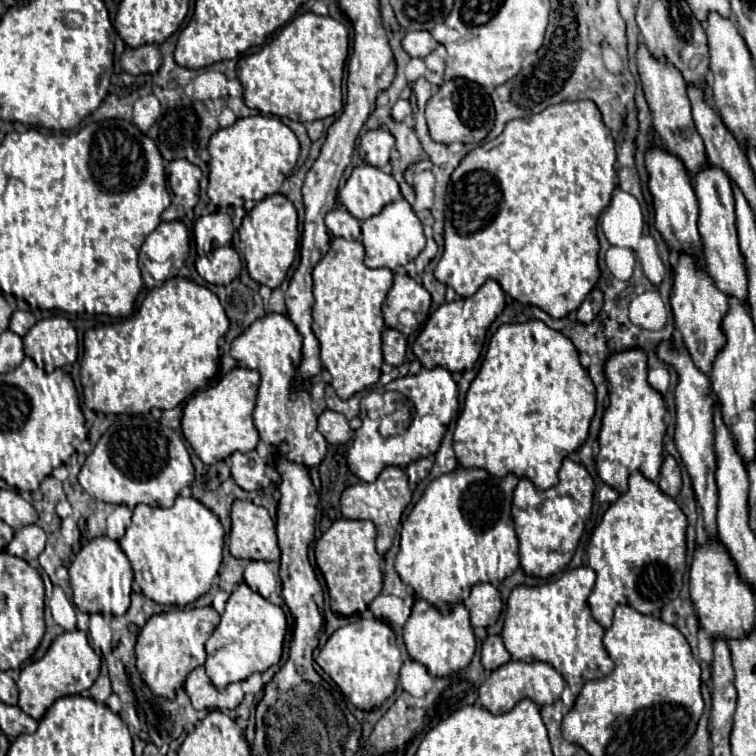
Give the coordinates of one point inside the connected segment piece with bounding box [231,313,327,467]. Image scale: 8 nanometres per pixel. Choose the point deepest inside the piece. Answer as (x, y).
(272, 345)

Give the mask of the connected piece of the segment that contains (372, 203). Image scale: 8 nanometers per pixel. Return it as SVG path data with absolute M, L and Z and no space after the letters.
M367 163L357 165L351 177L347 179L345 187L339 191L341 203L353 217L361 221L379 213L383 205L397 201L399 197L401 191L397 181L391 175Z

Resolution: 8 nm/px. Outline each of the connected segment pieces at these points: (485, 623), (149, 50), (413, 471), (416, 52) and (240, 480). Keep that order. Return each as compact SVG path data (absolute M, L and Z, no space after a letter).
M477 583L471 589L471 595L463 601L471 613L473 627L489 627L495 625L503 603L499 591L491 583Z
M143 45L137 49L125 49L121 55L121 67L131 75L141 73L157 73L161 67L161 53L155 45Z
M423 457L423 459L413 461L413 463L407 467L407 477L409 477L409 481L411 481L413 485L419 483L421 479L425 479L425 477L429 475L431 467L433 467L433 457Z
M411 31L403 39L403 47L411 57L427 57L439 43L431 37L429 31Z
M257 451L249 453L233 453L231 455L231 477L245 491L263 491L269 487L269 479L265 475L265 461L257 455Z

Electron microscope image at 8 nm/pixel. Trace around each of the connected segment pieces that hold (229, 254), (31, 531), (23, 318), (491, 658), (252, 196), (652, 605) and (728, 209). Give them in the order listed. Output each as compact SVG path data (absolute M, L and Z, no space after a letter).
M231 245L219 247L219 249L215 249L213 253L201 257L201 259L197 261L197 271L199 271L199 275L201 275L207 283L227 285L227 283L231 283L231 281L239 275L239 271L241 271L239 253L237 253Z
M27 525L19 531L15 531L15 537L11 539L11 543L7 545L7 553L21 557L25 561L33 561L41 555L43 547L45 547L47 535L39 525Z
M15 311L13 317L11 317L11 323L9 323L9 329L17 335L25 335L27 329L31 329L31 325L35 325L35 315L29 313L29 311Z
M489 635L483 641L483 647L481 647L481 663L483 663L485 671L493 671L493 669L505 665L507 661L511 661L511 655L505 649L501 637L499 635Z
M253 115L253 117L243 117L243 119L237 119L233 125L229 125L229 127L225 127L225 129L219 129L211 139L209 139L209 155L211 155L211 161L209 161L209 187L207 187L207 195L209 195L209 199L211 199L211 203L216 206L218 211L227 212L227 208L232 208L231 214L228 211L227 213L233 216L234 210L237 207L244 208L245 201L261 201L263 197L267 197L267 195L273 195L273 193L279 193L279 187L281 187L281 183L291 175L291 171L293 171L293 167L295 167L295 163L297 163L297 159L299 159L299 141L297 141L297 137L295 137L295 133L287 127L287 125L283 125L283 122L279 117L275 116L267 116L267 115Z
M633 471L627 493L619 495L605 511L587 547L589 565L597 573L589 607L599 625L605 629L611 627L617 605L631 605L639 613L655 615L665 603L677 599L687 569L685 531L687 517L675 499L665 495L657 483L643 477L641 471Z
M705 165L705 169L695 175L693 187L699 201L699 233L705 249L703 257L705 257L707 273L715 281L721 293L725 293L727 297L737 297L741 303L747 303L747 269L737 239L735 199L733 199L731 183L721 169L713 165Z

